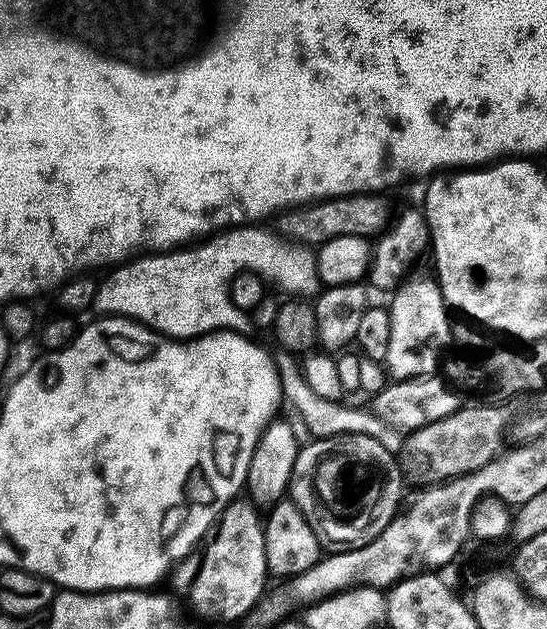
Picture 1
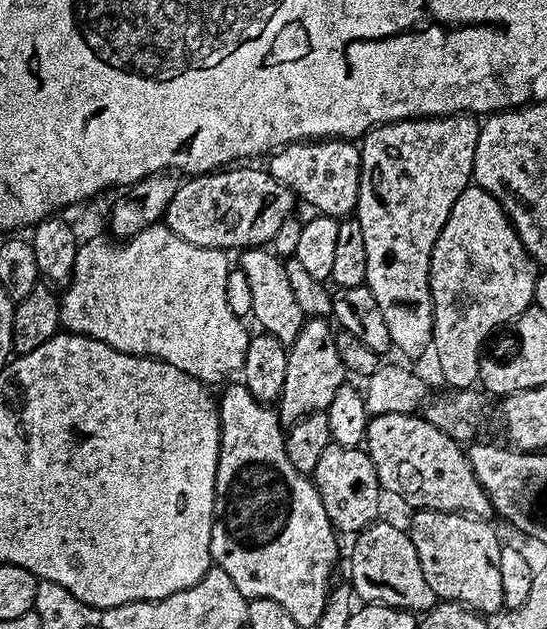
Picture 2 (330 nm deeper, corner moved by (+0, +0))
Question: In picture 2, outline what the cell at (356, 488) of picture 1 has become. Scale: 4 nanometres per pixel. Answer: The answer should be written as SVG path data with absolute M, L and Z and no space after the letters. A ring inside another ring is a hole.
M328 444L326 450L322 450L322 458L318 458L314 483L337 533L359 534L377 519L381 485L375 464L363 447L347 448L341 444Z

